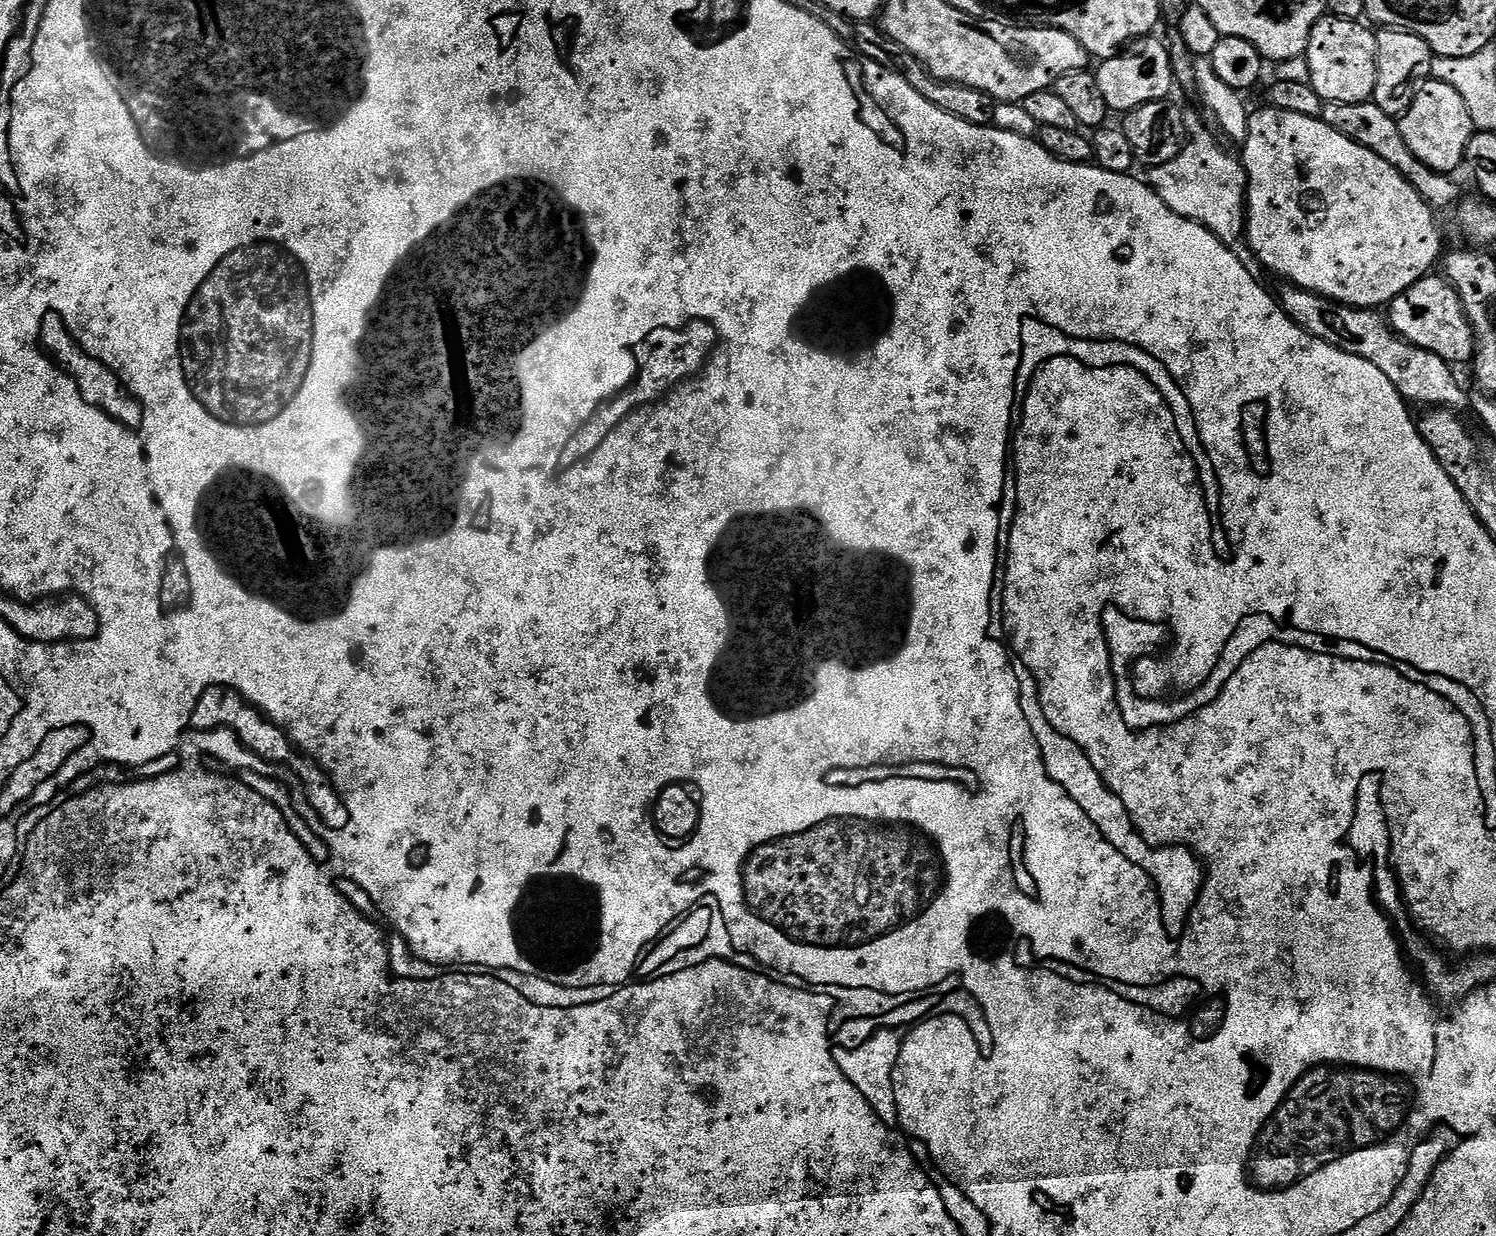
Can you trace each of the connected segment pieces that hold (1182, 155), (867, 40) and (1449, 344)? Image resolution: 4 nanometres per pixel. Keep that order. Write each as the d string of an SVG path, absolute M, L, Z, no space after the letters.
M1200 132L1193 140L1191 137L1178 154L1178 158L1174 158L1174 162L1166 162L1166 166L1147 169L1146 182L1155 190L1158 198L1162 198L1162 202L1166 202L1170 210L1174 210L1174 214L1198 222L1203 228L1214 233L1223 244L1236 246L1239 240L1241 243L1246 232L1248 173L1244 171L1241 157L1231 156L1210 133Z
M860 22L854 28L854 48L859 55L870 58L870 62L878 62L888 73L893 76L901 76L904 82L911 86L914 92L920 95L931 107L942 110L946 116L962 118L962 122L970 122L974 126L989 127L994 118L994 110L997 101L990 98L990 94L982 94L982 90L974 90L970 86L951 84L945 80L935 80L926 69L920 65L918 58L910 54L894 38L885 34L884 29L872 22Z
M1443 275L1424 276L1414 282L1414 286L1395 296L1391 304L1387 305L1386 319L1407 344L1430 350L1430 354L1438 354L1438 358L1450 365L1459 366L1467 360L1469 363L1476 355L1476 335L1472 333L1464 306L1460 303L1460 295Z

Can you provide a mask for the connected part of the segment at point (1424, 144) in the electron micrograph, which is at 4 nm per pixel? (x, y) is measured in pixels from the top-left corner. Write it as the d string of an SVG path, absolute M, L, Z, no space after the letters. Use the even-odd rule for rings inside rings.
M1425 80L1416 91L1410 110L1399 117L1398 123L1406 146L1410 146L1414 155L1434 171L1452 174L1460 163L1465 163L1474 129L1470 110L1466 110L1466 102L1462 102L1462 94L1458 94L1454 86L1446 86L1441 80Z

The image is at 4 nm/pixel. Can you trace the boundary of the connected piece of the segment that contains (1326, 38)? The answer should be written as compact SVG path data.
M1328 14L1317 22L1308 39L1306 59L1310 66L1310 83L1320 99L1330 104L1363 104L1371 101L1376 81L1376 32L1371 27L1363 28L1363 23L1343 20Z

